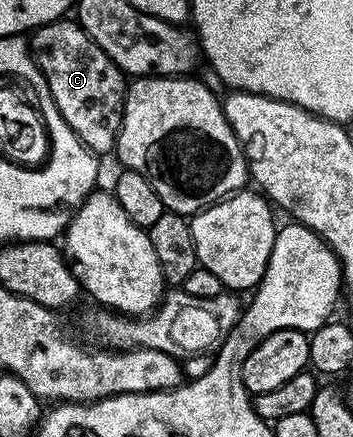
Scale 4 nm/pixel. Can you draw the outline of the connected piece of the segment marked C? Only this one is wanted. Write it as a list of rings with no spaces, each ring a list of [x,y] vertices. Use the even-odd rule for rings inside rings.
[[[65,17],[54,23],[47,23],[38,27],[30,35],[30,46],[38,56],[40,72],[46,77],[46,85],[52,94],[54,105],[58,113],[70,125],[70,129],[82,141],[93,155],[103,157],[104,154],[115,152],[118,133],[122,129],[124,116],[124,92],[126,90],[126,76],[110,57],[106,57],[103,49],[80,28],[75,18]]]

